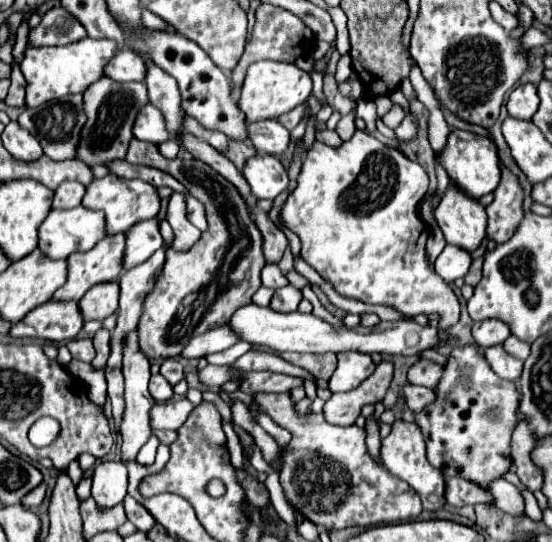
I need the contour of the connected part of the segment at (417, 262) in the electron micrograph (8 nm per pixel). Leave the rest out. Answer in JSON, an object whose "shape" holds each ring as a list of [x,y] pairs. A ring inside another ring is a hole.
{"shape":[[[356,129],[352,139],[340,147],[330,147],[318,139],[314,141],[302,163],[298,185],[282,207],[280,221],[300,237],[304,261],[312,265],[338,295],[362,303],[392,305],[410,317],[418,313],[438,313],[438,329],[446,331],[458,323],[460,303],[452,287],[428,267],[428,229],[418,217],[418,203],[426,191],[428,175],[418,163],[410,161],[400,149],[388,147],[374,135]]]}

